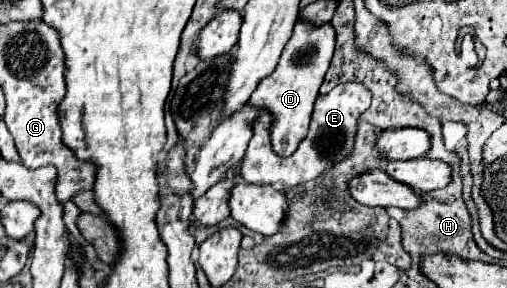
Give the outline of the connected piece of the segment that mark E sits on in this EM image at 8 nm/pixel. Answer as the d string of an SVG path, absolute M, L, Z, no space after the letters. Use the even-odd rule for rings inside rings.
M356 82L338 84L326 96L318 96L308 136L300 142L298 150L288 158L274 154L274 150L270 146L270 132L268 132L270 116L268 114L258 116L252 122L254 136L252 136L248 150L238 168L240 178L250 184L270 184L276 188L292 188L292 186L304 184L308 180L314 180L318 174L322 174L324 170L334 166L338 160L344 160L352 152L358 118L370 106L370 98L372 96L370 96L368 88L364 88L362 84L356 84ZM256 132L260 132L260 134L256 136Z

